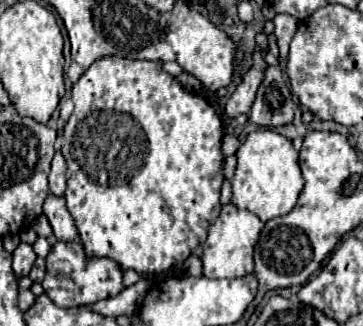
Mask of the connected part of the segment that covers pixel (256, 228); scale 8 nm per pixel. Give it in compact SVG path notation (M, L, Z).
M224 205L218 219L208 227L208 239L204 243L202 253L202 273L208 279L234 279L254 273L254 245L260 237L264 223L250 211L238 209L236 205Z

